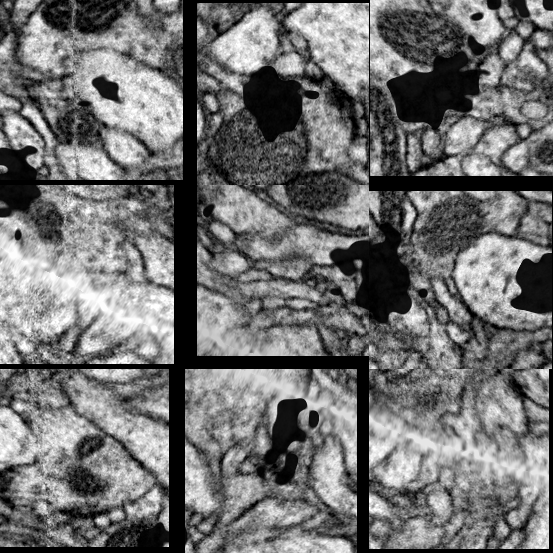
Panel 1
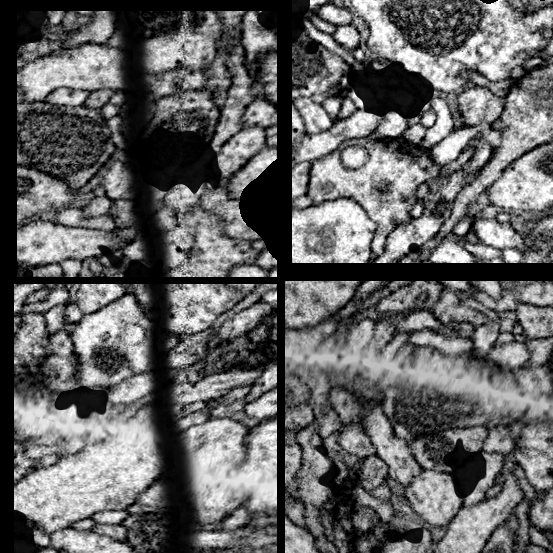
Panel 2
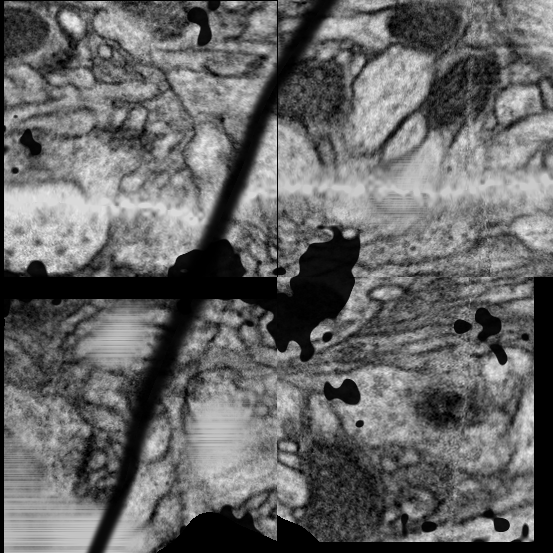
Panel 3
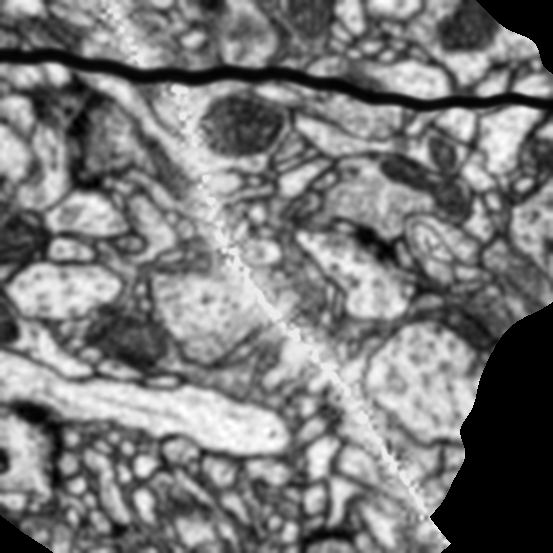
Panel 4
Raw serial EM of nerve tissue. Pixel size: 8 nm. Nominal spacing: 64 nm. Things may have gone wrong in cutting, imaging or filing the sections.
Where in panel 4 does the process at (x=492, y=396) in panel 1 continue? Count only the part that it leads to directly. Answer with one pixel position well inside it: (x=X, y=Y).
(x=493, y=202)

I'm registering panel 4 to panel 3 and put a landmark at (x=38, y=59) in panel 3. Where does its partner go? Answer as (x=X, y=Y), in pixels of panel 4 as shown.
(x=342, y=540)

